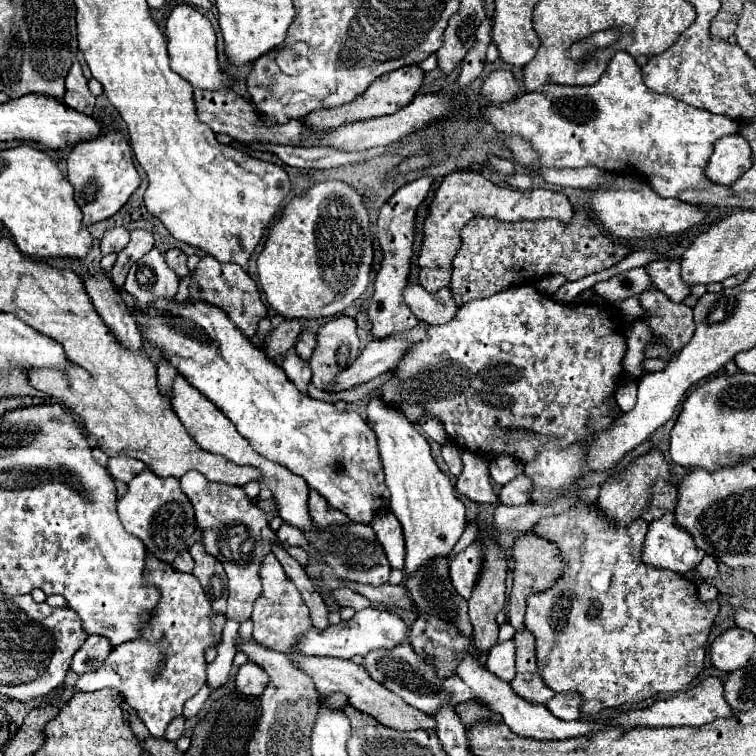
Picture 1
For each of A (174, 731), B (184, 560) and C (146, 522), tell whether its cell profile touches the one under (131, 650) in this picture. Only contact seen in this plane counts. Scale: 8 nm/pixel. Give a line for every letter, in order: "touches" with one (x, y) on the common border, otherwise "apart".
A: touches (169, 723)
B: touches (179, 570)
C: touches (158, 558)

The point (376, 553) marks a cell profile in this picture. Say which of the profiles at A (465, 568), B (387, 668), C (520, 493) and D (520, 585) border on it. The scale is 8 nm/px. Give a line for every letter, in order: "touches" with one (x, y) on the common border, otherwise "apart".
A: apart
B: apart
C: apart
D: apart

